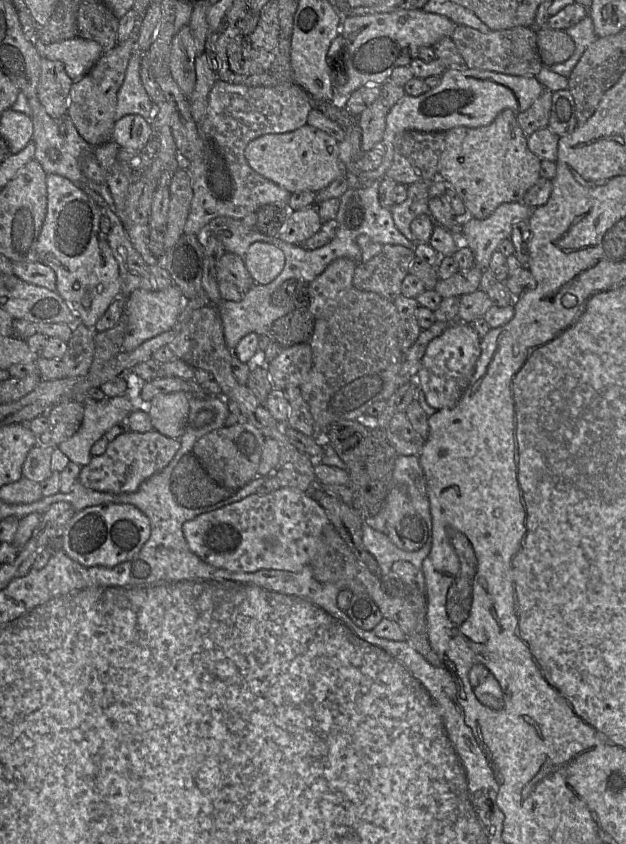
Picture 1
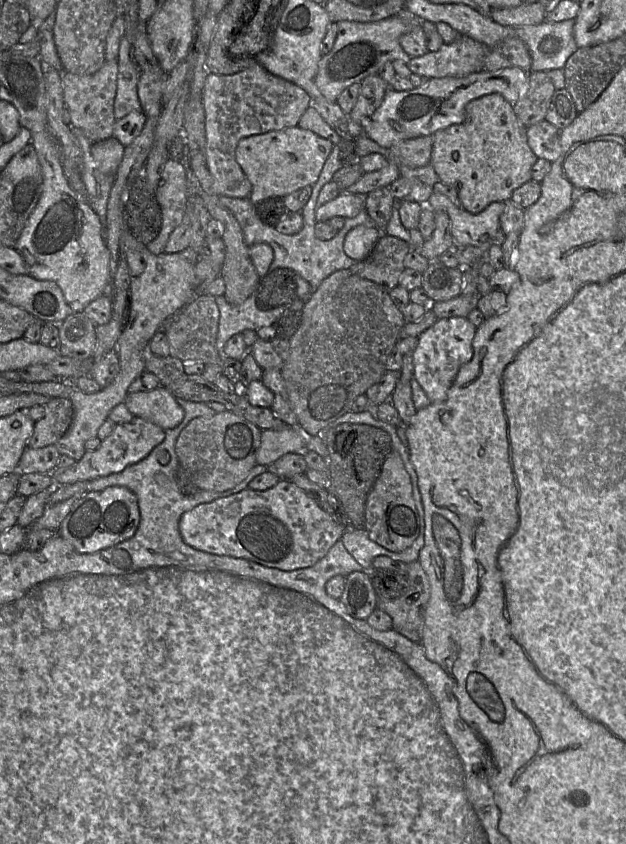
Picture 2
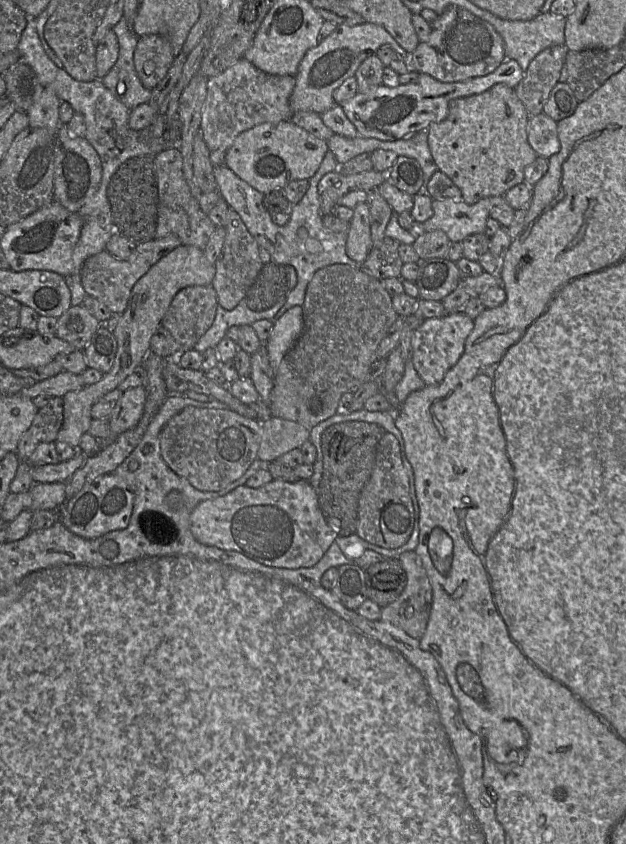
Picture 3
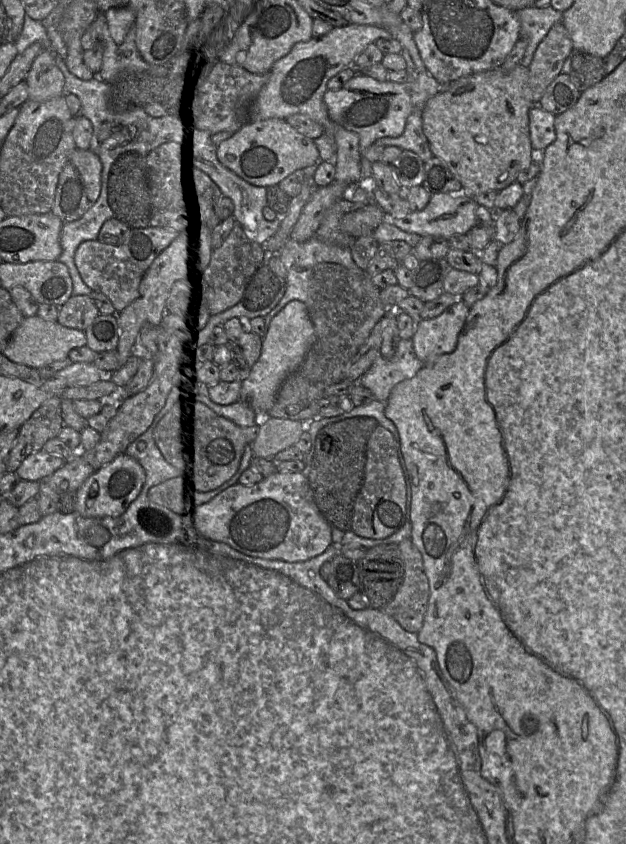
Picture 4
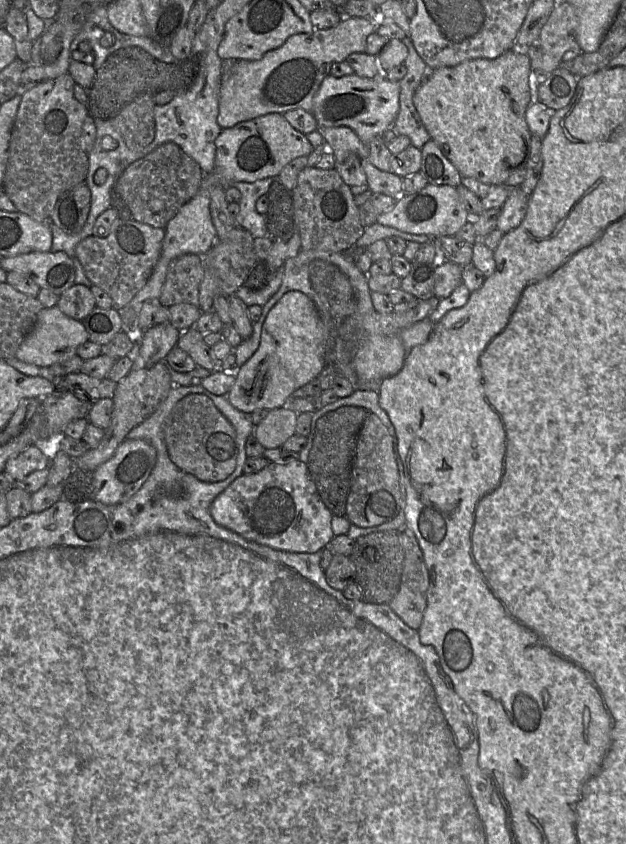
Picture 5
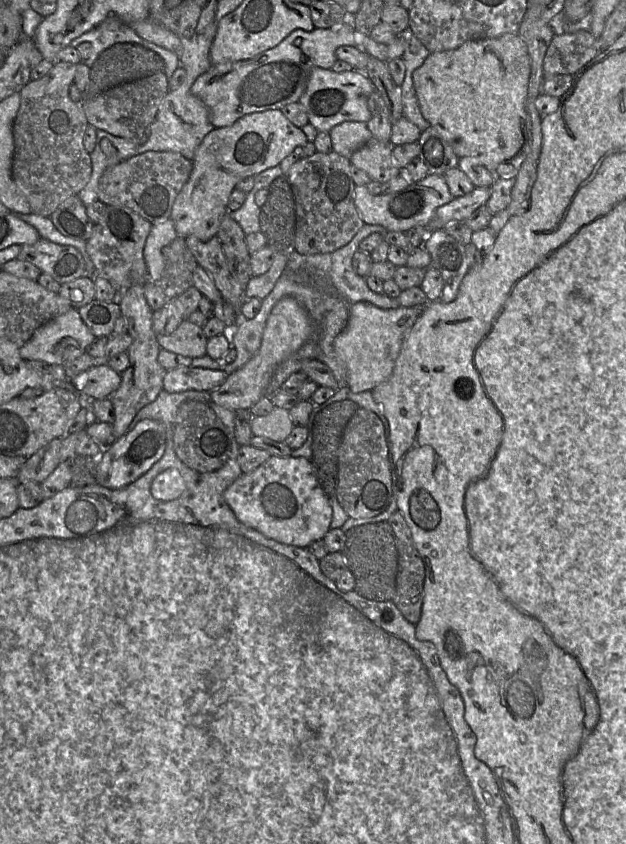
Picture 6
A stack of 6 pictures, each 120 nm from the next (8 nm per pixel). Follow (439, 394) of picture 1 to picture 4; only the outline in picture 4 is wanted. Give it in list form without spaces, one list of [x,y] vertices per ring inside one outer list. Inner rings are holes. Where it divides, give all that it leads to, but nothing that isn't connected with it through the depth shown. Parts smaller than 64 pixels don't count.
[[[461,299],[439,316],[418,321],[412,341],[415,355],[423,364],[456,349],[469,310]]]

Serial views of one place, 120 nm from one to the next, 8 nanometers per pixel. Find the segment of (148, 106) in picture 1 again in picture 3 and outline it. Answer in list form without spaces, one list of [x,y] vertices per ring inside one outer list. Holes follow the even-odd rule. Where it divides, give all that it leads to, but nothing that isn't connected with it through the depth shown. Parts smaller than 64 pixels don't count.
[[[123,17],[112,30],[117,36],[119,56],[113,68],[102,78],[103,84],[130,110],[148,103],[152,91],[146,89],[135,69],[134,52],[138,36]]]

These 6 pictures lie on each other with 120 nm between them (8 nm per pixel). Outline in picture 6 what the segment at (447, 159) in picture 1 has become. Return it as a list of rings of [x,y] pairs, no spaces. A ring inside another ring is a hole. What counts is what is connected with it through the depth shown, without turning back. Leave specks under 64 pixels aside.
[[[518,33],[496,38],[470,40],[460,47],[430,53],[413,73],[413,85],[423,117],[452,147],[458,158],[471,157],[491,172],[503,162],[520,164],[528,155],[526,103],[531,75],[525,41]]]

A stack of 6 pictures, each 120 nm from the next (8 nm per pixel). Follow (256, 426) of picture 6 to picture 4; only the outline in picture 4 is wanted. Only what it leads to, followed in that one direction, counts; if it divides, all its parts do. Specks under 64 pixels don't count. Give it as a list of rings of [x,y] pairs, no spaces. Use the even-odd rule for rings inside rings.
[[[262,417],[259,432],[252,443],[254,457],[274,458],[282,450],[295,445],[303,431],[307,430],[307,423],[287,418]]]

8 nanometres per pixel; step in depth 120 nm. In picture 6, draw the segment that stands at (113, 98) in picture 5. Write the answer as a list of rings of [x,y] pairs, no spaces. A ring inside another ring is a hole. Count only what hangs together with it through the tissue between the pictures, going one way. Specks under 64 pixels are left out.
[[[131,43],[113,45],[90,70],[90,81],[83,98],[92,98],[121,84],[164,71],[162,57],[149,49]]]

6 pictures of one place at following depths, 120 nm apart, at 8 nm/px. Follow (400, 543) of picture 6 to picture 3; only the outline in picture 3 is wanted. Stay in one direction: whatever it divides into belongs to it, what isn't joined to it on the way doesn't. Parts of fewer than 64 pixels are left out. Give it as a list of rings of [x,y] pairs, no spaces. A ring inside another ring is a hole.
[[[415,550],[403,552],[399,559],[405,569],[407,583],[401,595],[381,609],[381,620],[420,640],[426,631],[432,608],[432,585]]]

